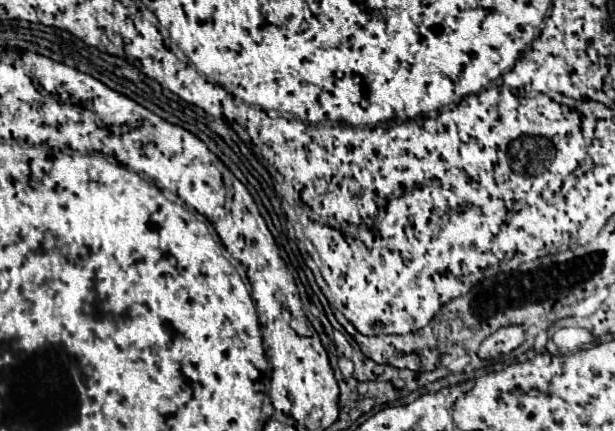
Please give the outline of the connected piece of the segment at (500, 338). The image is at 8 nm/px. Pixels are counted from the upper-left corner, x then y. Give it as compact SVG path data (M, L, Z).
M521 326L499 328L491 336L487 336L487 340L483 340L477 354L483 360L491 360L491 358L497 358L501 354L509 354L511 350L515 350L523 342L525 342L525 332L523 332Z

